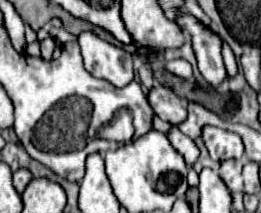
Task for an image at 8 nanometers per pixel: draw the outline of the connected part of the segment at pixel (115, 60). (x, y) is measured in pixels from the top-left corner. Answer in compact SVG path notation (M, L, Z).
M93 32L79 34L79 46L85 70L91 76L107 80L117 88L123 88L133 80L133 56L125 48L105 42Z

